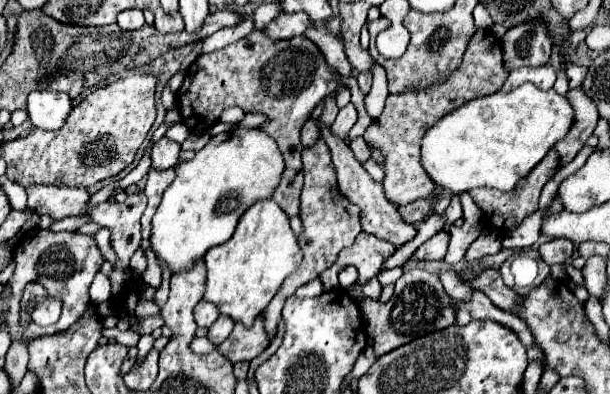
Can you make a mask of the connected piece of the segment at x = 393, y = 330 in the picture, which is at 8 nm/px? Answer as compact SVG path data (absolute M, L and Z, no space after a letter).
M409 267L403 271L401 279L395 283L395 293L387 303L379 299L363 301L363 321L367 325L367 333L373 341L375 357L381 357L421 335L433 333L437 329L445 329L455 323L455 311L449 303L449 295L445 293L437 275L431 275L425 269Z

